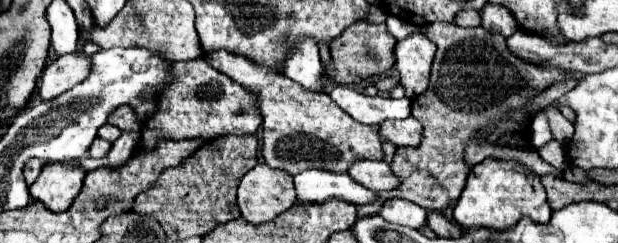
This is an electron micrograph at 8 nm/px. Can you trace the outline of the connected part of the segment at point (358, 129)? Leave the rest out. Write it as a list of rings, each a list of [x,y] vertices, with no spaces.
[[[226,50],[206,52],[202,58],[244,88],[258,90],[258,104],[264,122],[262,156],[270,168],[280,168],[294,176],[308,168],[346,172],[356,160],[382,160],[384,154],[378,126],[356,122],[342,112],[342,108],[334,104],[326,92],[306,92],[300,84],[294,84],[294,80],[282,76],[280,72],[268,70],[246,56],[230,54]]]

